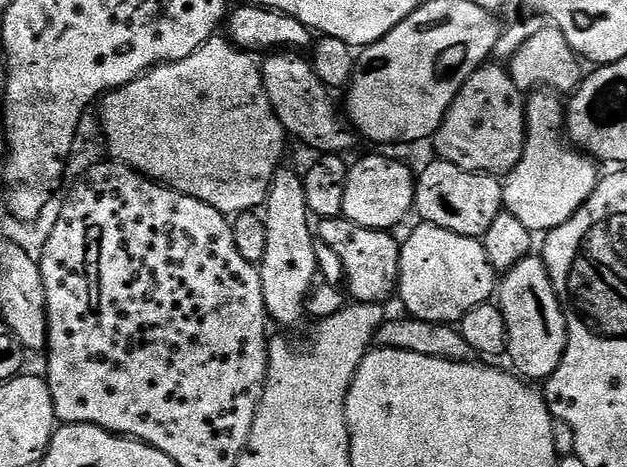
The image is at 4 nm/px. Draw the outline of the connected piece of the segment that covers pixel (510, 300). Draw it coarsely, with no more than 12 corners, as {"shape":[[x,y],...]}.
{"shape":[[542,257],[502,275],[506,357],[524,379],[561,364],[567,325]]}

